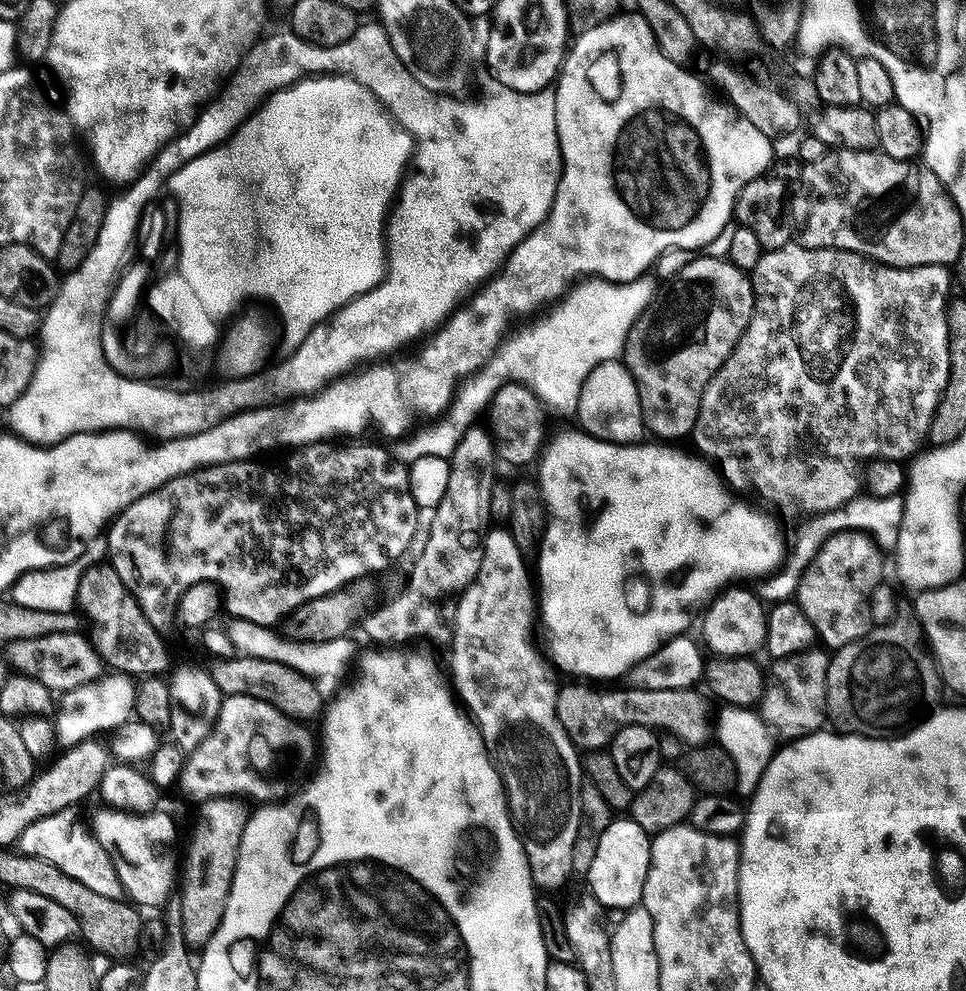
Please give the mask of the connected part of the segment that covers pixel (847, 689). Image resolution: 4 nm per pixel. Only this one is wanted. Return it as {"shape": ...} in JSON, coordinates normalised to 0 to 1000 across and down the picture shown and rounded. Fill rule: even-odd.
{"shape":[[[933,613],[921,629],[908,633],[898,644],[864,655],[857,669],[857,695],[855,696],[855,723],[874,741],[923,745],[942,739],[960,727],[974,713],[973,701],[979,691],[973,685],[973,676],[959,649],[957,634],[948,622],[947,613]]]}

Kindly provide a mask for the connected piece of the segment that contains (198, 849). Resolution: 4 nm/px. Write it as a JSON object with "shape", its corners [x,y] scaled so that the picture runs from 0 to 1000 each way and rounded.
{"shape":[[[225,803],[212,807],[206,812],[207,828],[195,848],[195,865],[190,868],[190,885],[184,888],[184,904],[186,900],[186,920],[190,924],[220,924],[227,926],[232,923],[236,903],[242,890],[244,867],[248,861],[248,851],[253,835],[259,822],[259,815],[249,806],[238,803]]]}

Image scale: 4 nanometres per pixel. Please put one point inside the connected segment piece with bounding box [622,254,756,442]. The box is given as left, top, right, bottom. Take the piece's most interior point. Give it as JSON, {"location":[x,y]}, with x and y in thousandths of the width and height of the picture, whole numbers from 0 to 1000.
{"location":[698,351]}

